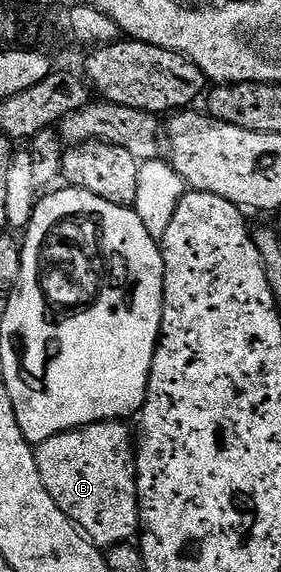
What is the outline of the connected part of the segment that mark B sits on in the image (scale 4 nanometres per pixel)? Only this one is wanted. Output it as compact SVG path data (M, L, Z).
M121 421L92 423L86 427L77 427L74 431L59 433L47 441L36 444L35 447L37 464L39 465L39 477L43 477L43 485L47 489L47 493L51 493L55 505L59 505L59 509L63 509L65 516L77 526L78 531L98 549L108 549L120 543L130 542L138 534L141 526L141 510L137 504L137 453L135 450L135 435L134 432L132 435L125 426L126 424Z

